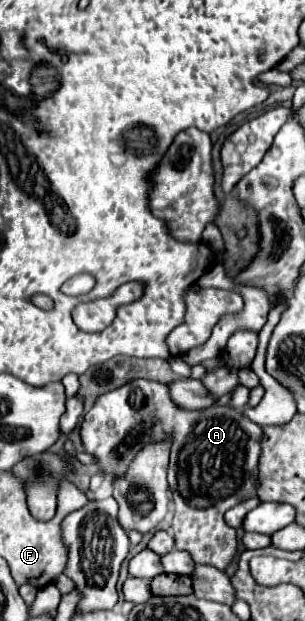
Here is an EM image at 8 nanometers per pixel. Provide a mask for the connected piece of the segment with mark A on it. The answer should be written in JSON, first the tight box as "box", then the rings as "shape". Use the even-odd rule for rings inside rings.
{"box":[80,381,260,571],"shape":[[[132,381],[96,401],[94,409],[84,415],[80,437],[84,451],[96,459],[98,469],[110,479],[124,477],[142,447],[172,437],[168,485],[176,505],[172,521],[176,549],[188,551],[196,563],[212,565],[220,571],[228,569],[236,557],[238,539],[236,529],[226,525],[224,513],[240,501],[256,497],[260,487],[260,425],[252,423],[242,411],[230,405],[184,411],[172,401],[168,385]]]}

